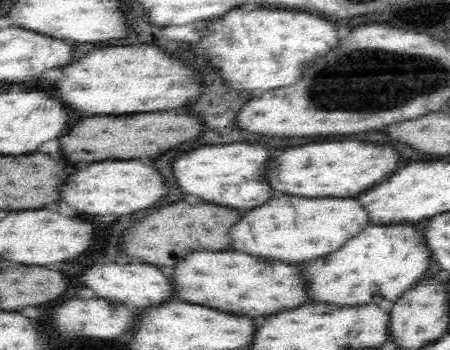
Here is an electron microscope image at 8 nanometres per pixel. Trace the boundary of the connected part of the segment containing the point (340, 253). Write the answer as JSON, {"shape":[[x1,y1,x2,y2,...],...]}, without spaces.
{"shape":[[426,220,416,224,400,224,398,226,374,226,363,228,350,242,346,242,334,254,327,254,300,264,302,282,306,286,306,300,314,304,333,304,334,306,362,306,362,304,378,305,380,302,394,302,403,292,416,284,428,268,429,252,421,241,421,230]]}

